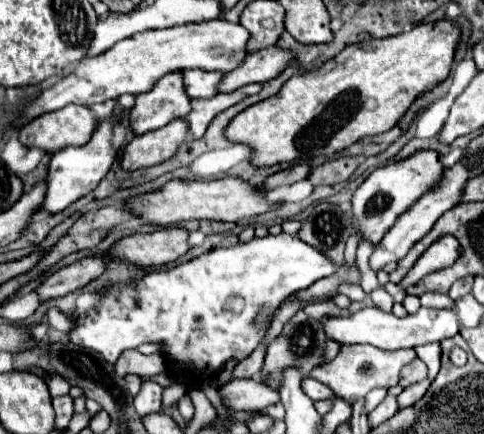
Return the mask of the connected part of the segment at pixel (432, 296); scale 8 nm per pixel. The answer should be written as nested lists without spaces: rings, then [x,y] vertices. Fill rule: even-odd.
[[[425,292],[419,296],[421,306],[429,308],[455,308],[455,300],[451,300],[447,294],[435,294],[435,292]]]

